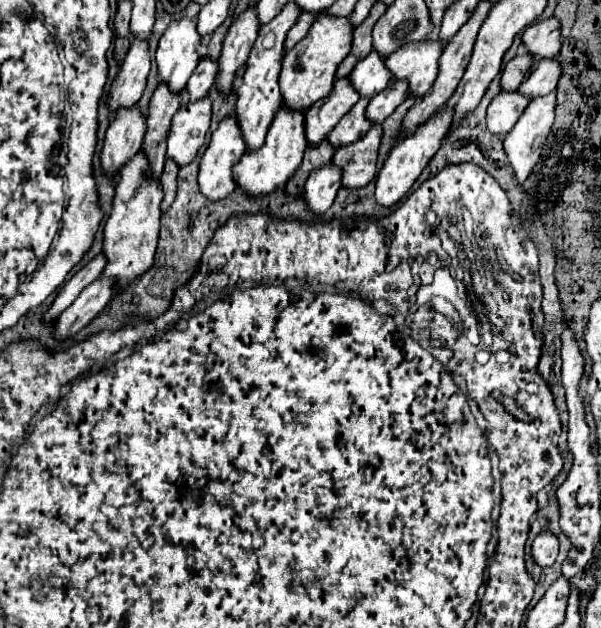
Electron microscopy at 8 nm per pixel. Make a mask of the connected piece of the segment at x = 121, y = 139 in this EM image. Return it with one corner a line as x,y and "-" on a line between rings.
135,103
133,107
119,107
109,123
101,153
101,163
109,177
117,177
123,163
127,163
127,159
131,159
141,149
143,135
145,117
141,115
139,105

